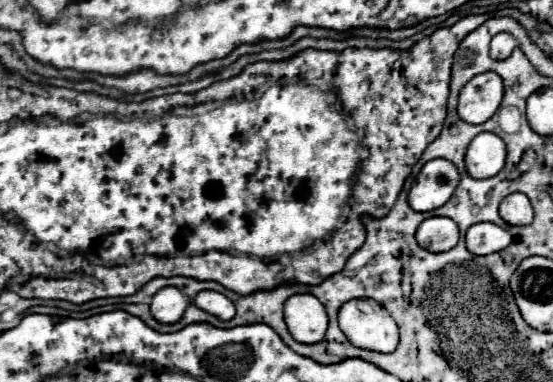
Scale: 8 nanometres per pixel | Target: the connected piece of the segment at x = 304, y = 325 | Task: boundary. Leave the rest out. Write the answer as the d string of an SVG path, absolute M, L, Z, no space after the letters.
M294 295L284 305L284 319L288 331L298 343L320 343L328 329L328 315L324 305L314 295Z

